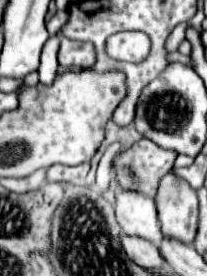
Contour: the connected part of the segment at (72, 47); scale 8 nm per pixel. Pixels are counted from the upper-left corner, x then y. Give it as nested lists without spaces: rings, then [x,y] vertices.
[[[62,38],[60,42],[60,52],[58,52],[58,62],[64,68],[86,68],[92,66],[96,60],[94,44],[82,44],[76,40],[66,40]]]

